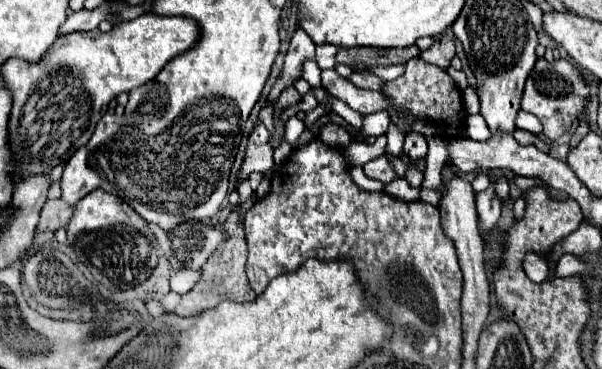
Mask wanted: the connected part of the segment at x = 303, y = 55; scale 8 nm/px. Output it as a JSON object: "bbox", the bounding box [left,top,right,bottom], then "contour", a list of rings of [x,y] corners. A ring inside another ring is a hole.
{"bbox":[270,26,314,100],"contour":[[[298,26],[294,32],[294,38],[290,40],[290,48],[286,52],[286,60],[284,60],[284,68],[280,78],[276,80],[272,92],[270,92],[270,100],[276,100],[280,96],[280,90],[284,90],[286,86],[292,86],[294,80],[300,78],[300,68],[302,62],[314,58],[314,42],[310,40],[310,36]]]}

